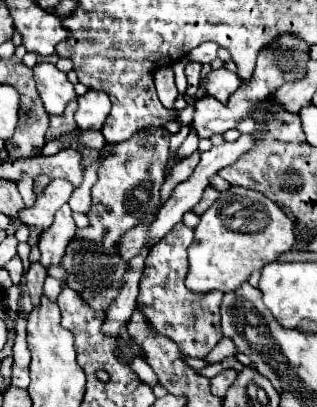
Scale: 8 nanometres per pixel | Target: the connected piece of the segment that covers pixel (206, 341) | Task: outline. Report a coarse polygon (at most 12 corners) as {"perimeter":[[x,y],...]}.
{"perimeter":[[194,230],[150,250],[136,300],[150,326],[204,359],[222,292],[184,286]]}

